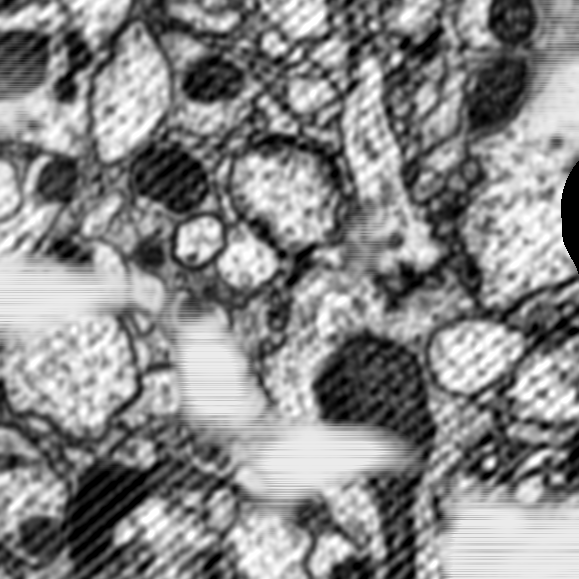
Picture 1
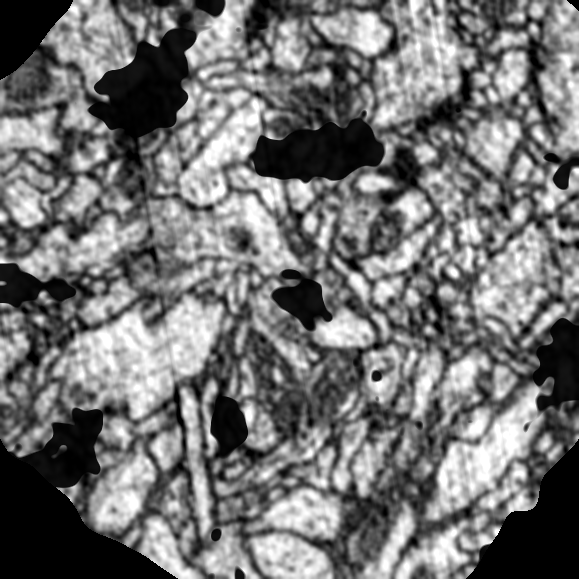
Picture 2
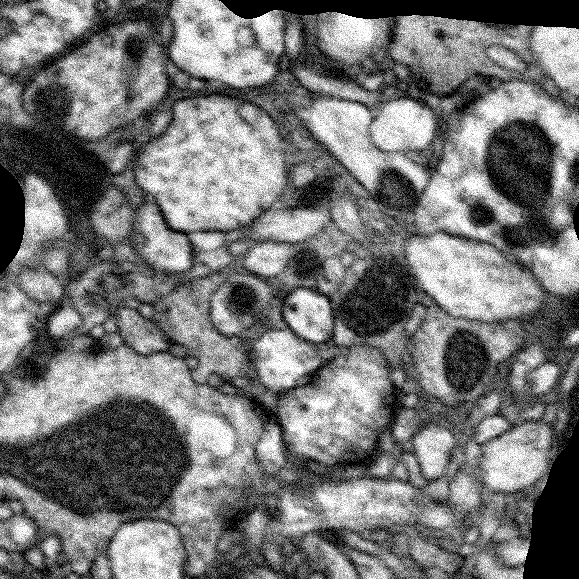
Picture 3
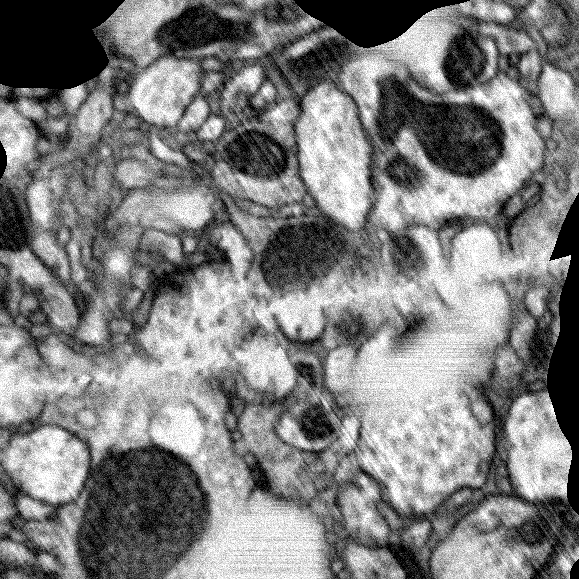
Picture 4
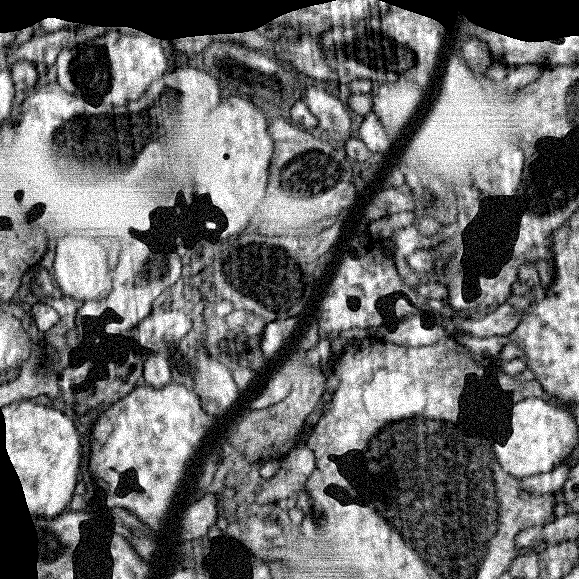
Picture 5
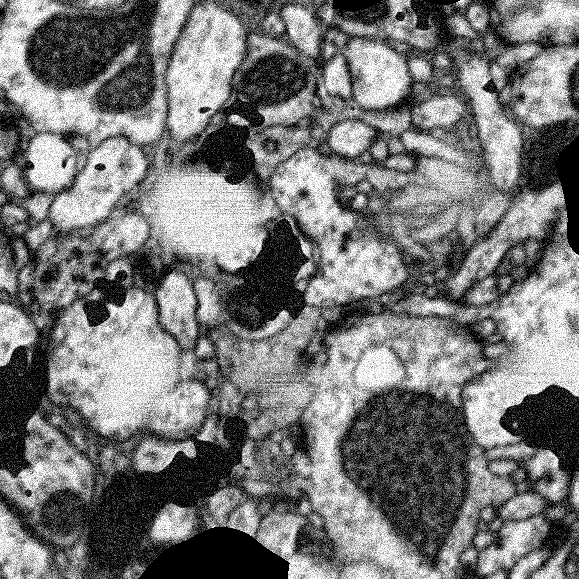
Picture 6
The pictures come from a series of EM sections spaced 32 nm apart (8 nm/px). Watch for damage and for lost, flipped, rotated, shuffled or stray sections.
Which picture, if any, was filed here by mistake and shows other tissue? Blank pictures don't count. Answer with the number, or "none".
2

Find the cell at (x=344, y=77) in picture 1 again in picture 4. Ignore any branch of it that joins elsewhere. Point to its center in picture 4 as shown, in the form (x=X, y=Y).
(x=135, y=204)

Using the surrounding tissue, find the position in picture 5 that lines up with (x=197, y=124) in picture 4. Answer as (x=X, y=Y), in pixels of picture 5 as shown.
(x=372, y=146)

